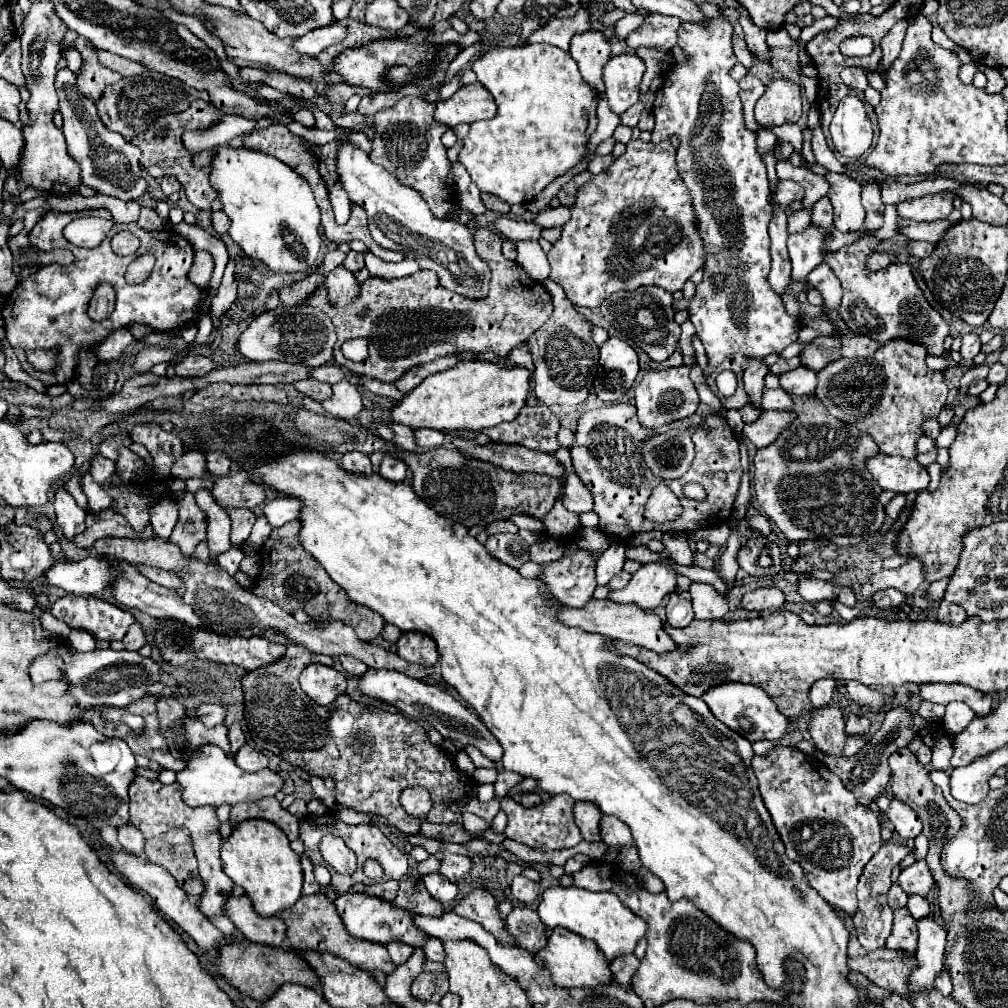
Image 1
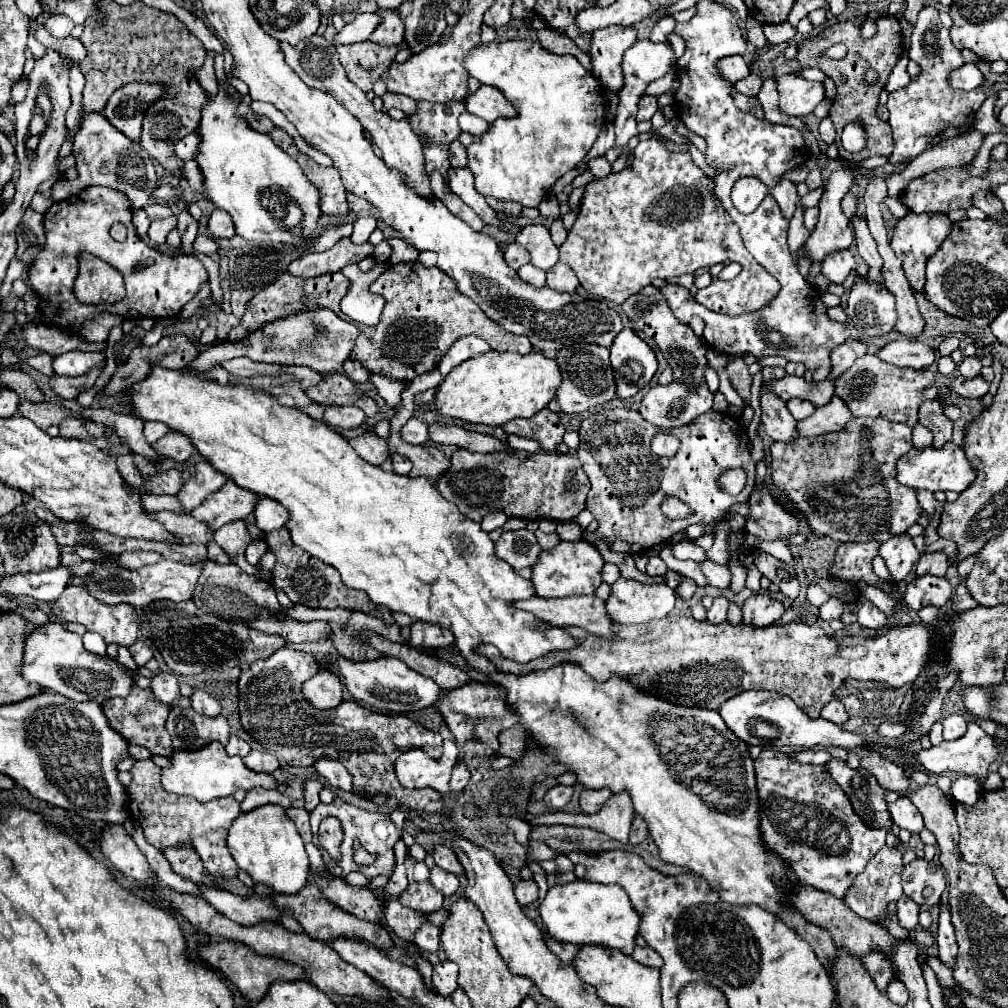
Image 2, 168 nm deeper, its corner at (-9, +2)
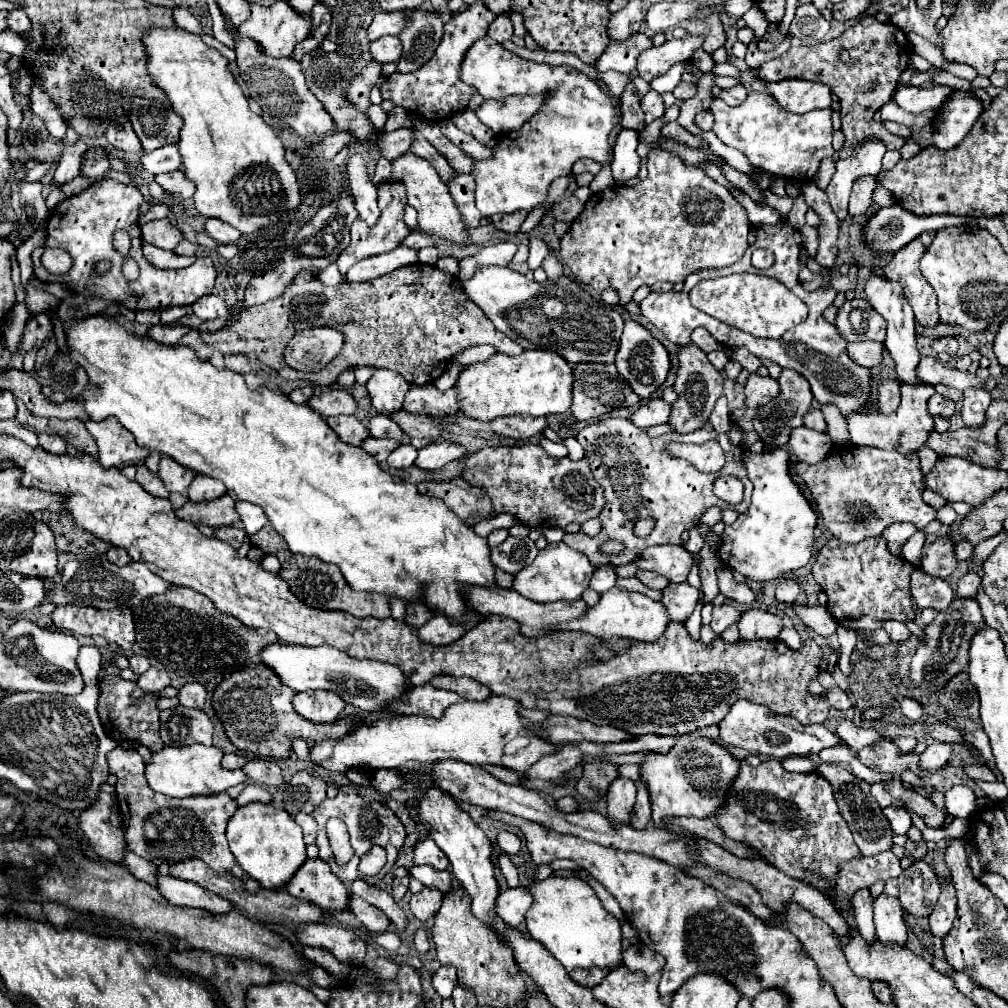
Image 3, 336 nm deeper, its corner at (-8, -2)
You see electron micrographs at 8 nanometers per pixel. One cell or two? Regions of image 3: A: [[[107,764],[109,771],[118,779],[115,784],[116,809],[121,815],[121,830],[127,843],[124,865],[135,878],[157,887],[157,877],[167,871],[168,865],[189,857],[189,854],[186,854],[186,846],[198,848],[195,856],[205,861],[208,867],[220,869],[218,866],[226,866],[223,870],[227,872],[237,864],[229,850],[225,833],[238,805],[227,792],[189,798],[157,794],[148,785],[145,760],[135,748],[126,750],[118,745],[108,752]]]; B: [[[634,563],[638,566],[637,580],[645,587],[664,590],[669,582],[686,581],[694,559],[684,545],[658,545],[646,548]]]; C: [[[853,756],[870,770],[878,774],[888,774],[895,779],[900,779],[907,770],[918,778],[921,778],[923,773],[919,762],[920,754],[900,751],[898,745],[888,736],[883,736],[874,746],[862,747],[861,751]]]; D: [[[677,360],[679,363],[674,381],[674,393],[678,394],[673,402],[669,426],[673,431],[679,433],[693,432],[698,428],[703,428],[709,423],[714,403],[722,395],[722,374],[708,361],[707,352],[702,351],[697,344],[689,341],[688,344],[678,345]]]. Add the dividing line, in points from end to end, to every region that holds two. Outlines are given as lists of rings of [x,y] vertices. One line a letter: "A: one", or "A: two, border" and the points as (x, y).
A: two, border (127, 851), (134, 851), (138, 855), (152, 860), (162, 871)
B: two, border (639, 569), (653, 570), (663, 575), (669, 581)
C: one
D: one

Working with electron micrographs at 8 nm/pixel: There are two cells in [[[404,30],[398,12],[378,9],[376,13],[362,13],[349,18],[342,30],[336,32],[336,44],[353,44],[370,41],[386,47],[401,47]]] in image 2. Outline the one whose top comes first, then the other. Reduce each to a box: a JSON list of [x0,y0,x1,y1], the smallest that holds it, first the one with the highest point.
[[370,9,405,47],[336,13,382,44]]

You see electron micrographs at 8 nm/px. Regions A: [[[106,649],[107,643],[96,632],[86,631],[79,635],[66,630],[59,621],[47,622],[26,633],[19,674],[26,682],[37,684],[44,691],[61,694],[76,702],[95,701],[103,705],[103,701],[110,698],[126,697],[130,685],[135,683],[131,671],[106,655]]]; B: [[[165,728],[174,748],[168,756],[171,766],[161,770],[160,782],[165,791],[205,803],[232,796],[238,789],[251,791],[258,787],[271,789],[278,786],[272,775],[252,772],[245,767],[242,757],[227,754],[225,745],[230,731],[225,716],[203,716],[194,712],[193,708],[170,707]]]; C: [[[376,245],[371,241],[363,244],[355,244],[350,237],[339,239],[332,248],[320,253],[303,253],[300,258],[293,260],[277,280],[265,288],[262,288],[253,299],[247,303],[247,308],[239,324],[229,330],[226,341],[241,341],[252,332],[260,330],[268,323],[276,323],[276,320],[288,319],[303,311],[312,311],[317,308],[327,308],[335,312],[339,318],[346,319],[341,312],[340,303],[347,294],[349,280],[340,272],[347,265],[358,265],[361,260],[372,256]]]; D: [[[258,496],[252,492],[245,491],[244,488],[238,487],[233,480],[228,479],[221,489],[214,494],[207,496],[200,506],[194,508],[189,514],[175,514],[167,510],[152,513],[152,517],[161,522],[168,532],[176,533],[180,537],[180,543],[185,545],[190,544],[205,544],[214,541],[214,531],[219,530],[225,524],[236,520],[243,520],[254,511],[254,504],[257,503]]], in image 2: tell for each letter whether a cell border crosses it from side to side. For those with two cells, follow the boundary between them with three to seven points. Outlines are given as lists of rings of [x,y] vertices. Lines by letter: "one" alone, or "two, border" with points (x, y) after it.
A: two, border (82, 635), (81, 641), (87, 651), (91, 654), (106, 655)
B: two, border (224, 745), (214, 740), (196, 749), (174, 749)
C: two, border (287, 271), (300, 277), (313, 277), (333, 271), (339, 272)
D: two, border (189, 514), (206, 522), (214, 530)

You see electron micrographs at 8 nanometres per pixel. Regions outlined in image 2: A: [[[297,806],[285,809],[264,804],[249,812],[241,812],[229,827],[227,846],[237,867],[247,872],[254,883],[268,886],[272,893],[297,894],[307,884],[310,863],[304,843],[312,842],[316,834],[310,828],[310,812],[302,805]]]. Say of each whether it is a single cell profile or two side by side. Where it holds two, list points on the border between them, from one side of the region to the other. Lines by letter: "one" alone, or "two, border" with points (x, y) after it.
A: two, border (286, 809), (286, 814), (293, 822), (304, 842)

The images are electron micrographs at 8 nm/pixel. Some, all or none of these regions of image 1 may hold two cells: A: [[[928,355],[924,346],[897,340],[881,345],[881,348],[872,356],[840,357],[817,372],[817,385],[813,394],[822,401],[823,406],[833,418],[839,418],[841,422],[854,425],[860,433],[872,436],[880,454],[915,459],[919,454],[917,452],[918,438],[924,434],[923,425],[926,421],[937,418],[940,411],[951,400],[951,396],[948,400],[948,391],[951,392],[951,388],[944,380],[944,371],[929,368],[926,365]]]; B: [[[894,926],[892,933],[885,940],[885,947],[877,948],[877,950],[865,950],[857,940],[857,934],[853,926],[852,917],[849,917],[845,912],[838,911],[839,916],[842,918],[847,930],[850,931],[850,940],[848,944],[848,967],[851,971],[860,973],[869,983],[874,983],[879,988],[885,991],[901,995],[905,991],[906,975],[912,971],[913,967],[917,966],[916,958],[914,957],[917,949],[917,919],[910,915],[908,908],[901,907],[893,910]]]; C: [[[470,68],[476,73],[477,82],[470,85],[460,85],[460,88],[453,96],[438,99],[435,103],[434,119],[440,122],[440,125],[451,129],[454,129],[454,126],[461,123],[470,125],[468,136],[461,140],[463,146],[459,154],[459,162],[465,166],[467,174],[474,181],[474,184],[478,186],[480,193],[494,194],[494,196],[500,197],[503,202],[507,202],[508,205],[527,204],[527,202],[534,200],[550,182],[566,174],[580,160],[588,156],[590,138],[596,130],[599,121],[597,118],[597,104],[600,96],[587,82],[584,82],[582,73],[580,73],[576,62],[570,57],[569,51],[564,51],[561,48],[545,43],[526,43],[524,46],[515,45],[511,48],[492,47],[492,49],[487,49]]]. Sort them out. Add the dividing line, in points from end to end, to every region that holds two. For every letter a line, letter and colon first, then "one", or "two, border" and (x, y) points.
A: one
B: two, border (885, 947), (898, 951), (903, 955), (913, 956)
C: two, border (477, 81), (491, 93), (496, 111), (490, 118), (478, 119), (469, 124)

